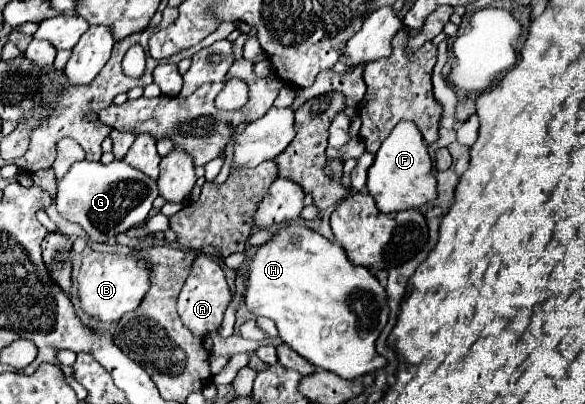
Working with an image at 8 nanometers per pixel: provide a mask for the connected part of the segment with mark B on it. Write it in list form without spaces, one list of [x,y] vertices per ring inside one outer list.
[[[90,253],[82,259],[78,273],[78,299],[82,311],[102,323],[118,321],[124,313],[134,311],[150,287],[150,271],[144,261],[136,257],[122,257],[112,253]]]

